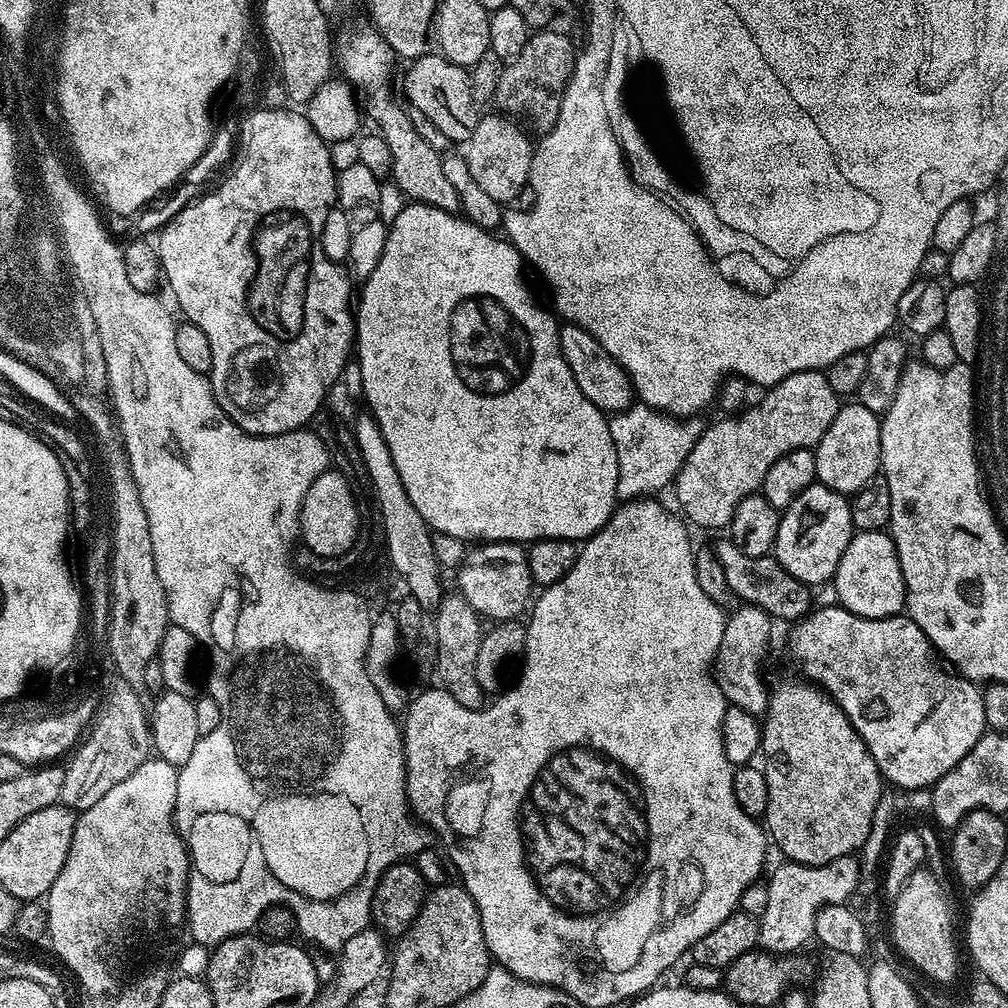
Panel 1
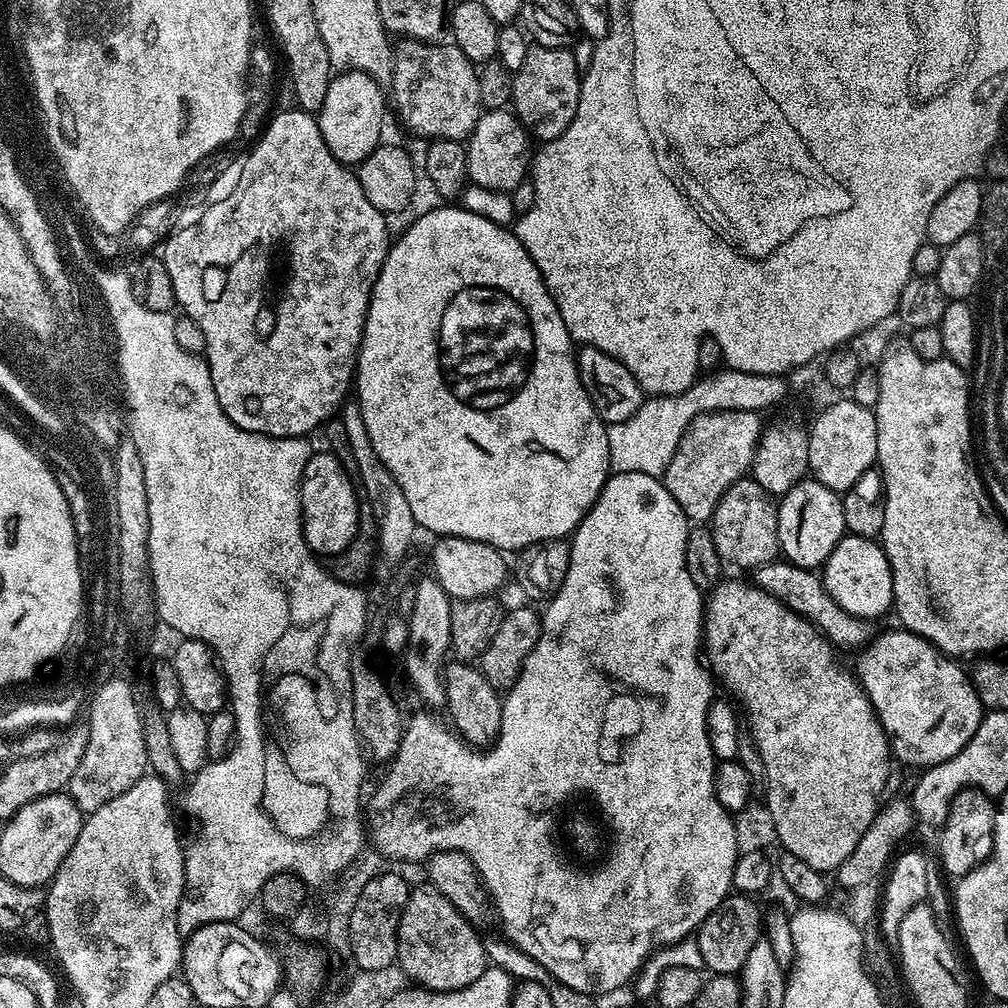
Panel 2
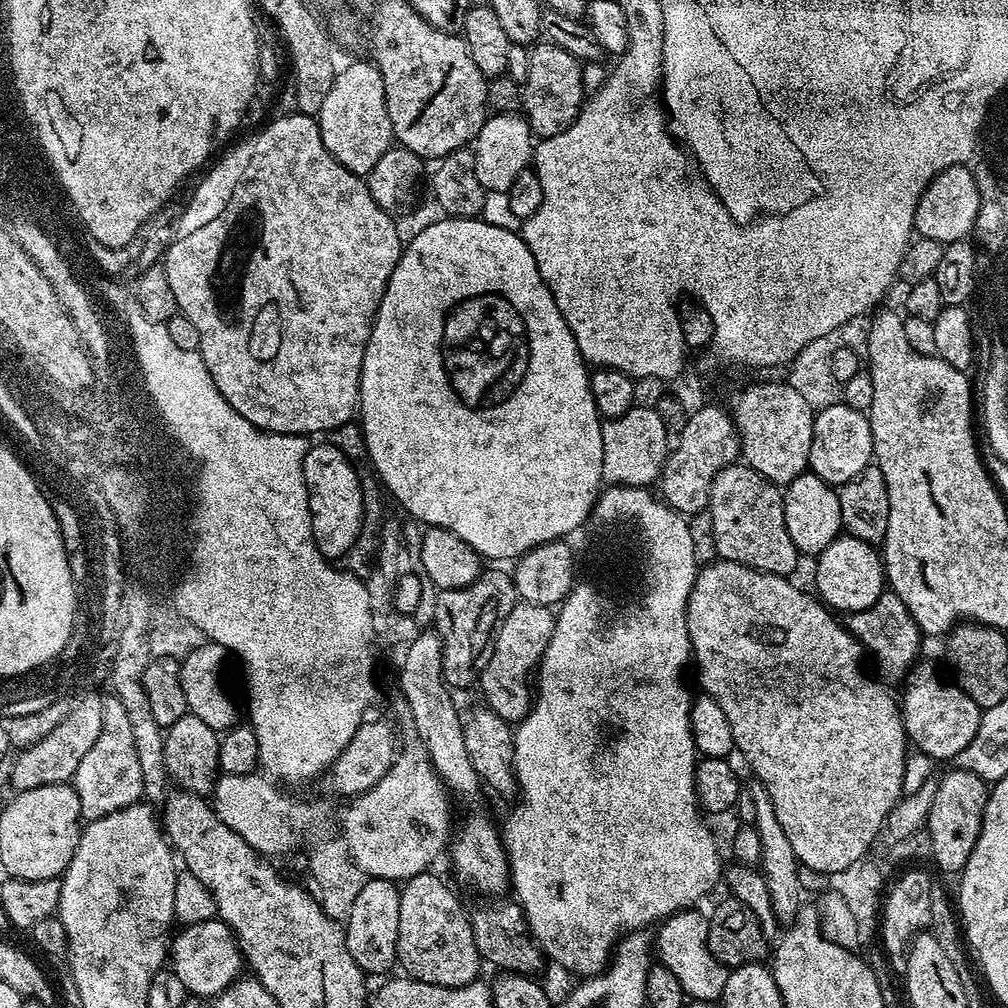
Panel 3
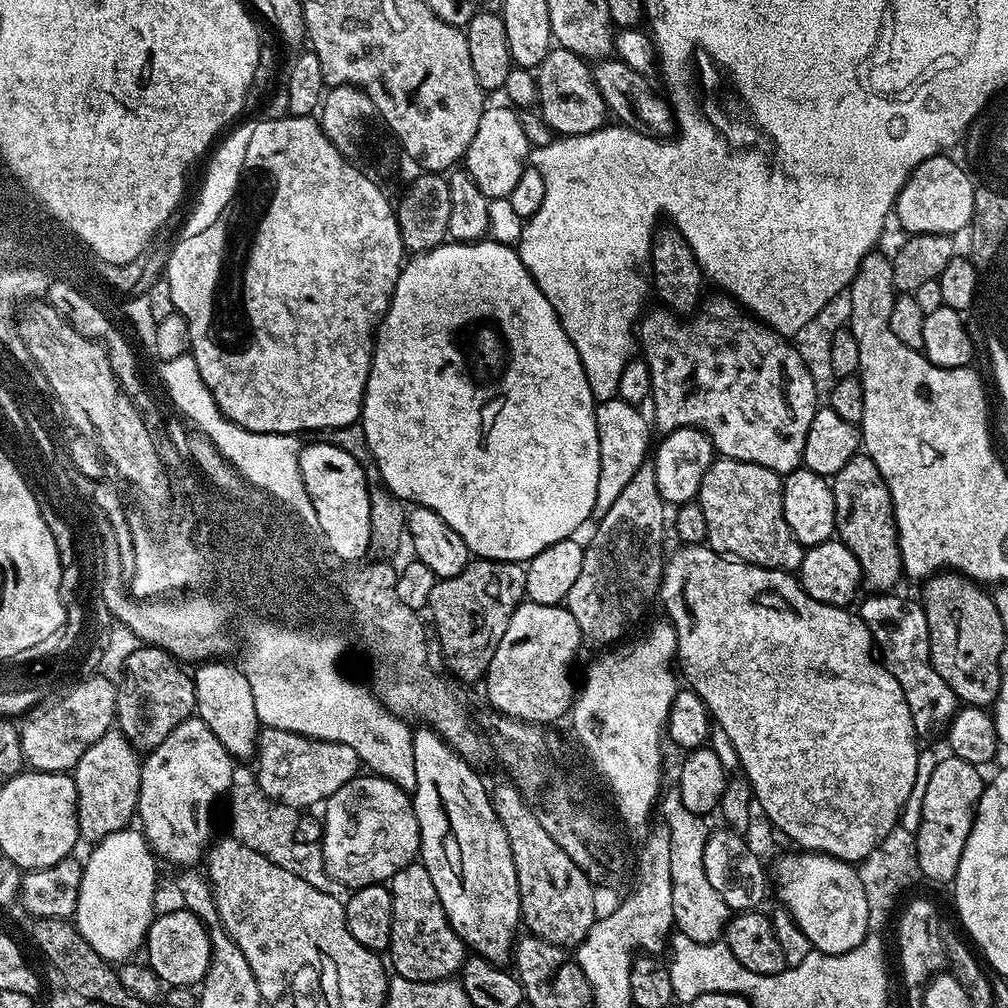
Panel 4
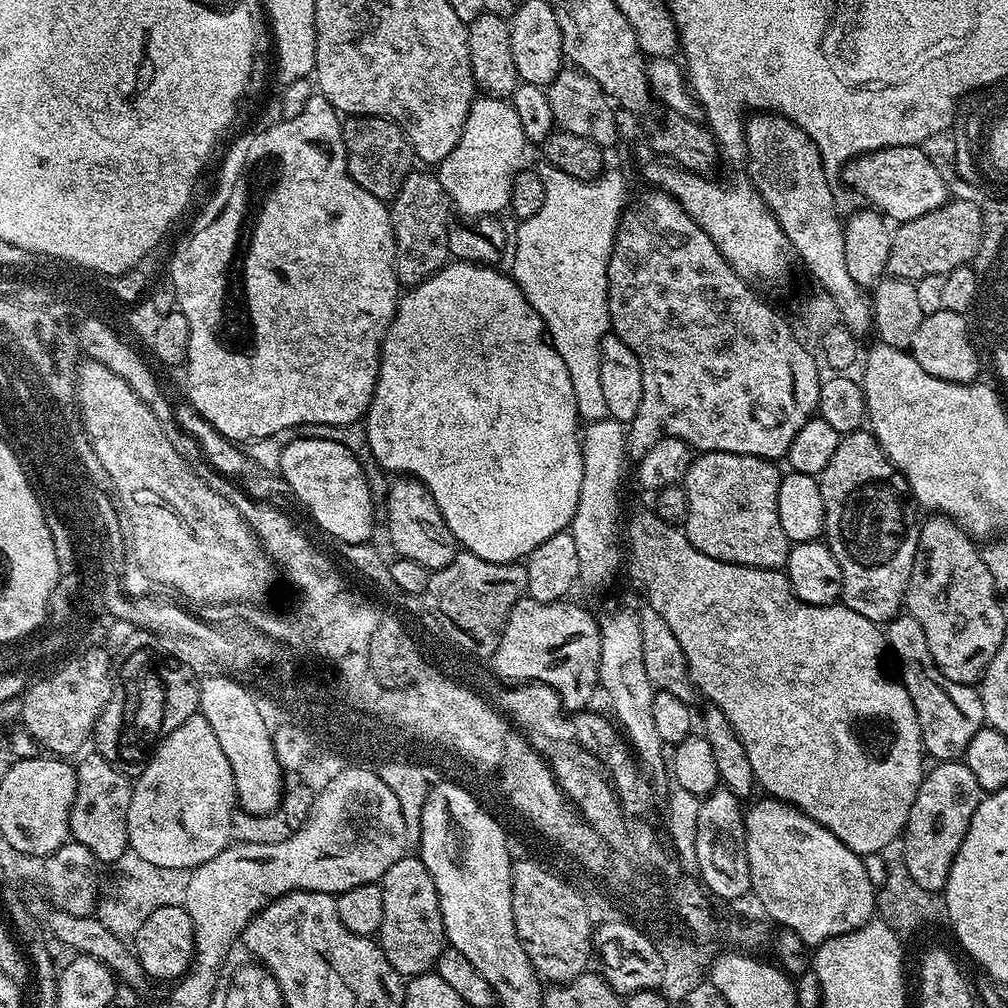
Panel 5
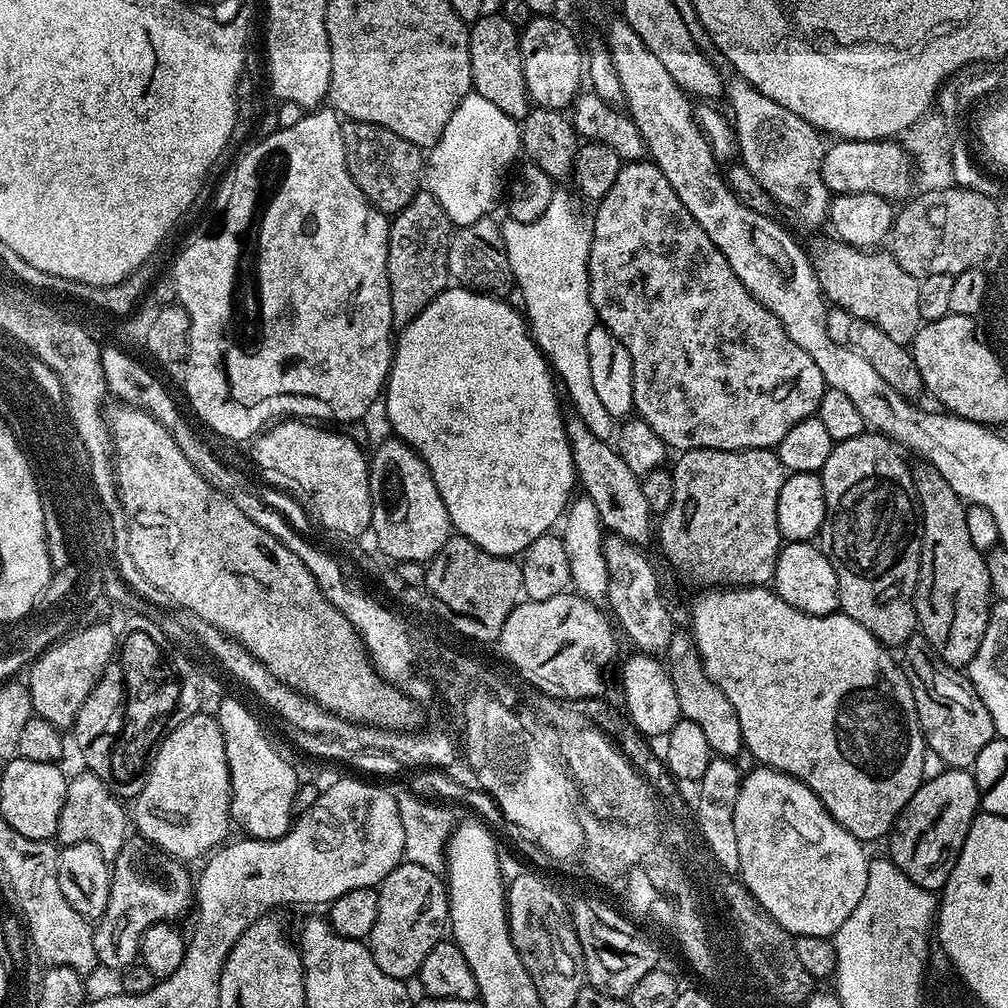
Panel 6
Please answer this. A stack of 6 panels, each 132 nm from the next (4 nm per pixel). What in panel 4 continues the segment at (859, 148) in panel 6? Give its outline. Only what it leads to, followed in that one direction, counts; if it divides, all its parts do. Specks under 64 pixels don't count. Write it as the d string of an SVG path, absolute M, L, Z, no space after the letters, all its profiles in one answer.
M941 154L938 156L931 156L926 162L922 162L917 166L916 169L914 169L908 176L908 181L904 183L902 186L902 190L900 193L896 196L896 207L894 209L894 216L895 219L900 219L900 224L902 227L905 228L905 233L908 234L919 234L921 232L929 232L930 234L942 234L943 236L949 235L949 234L957 234L956 232L960 232L969 227L971 225L971 222L973 220L973 212L975 210L975 190L973 188L973 179L971 175L965 169L959 168L958 165L955 164L954 161L951 160L951 155L948 154Z

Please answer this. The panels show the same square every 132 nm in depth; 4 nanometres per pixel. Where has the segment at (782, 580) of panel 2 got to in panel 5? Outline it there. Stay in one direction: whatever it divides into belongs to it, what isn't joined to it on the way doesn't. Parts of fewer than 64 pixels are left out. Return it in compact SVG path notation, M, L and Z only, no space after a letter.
M907 614L895 616L886 625L886 644L900 663L899 679L910 694L910 702L920 723L922 747L936 762L956 762L970 746L970 738L985 727L984 704L975 687L950 682L936 669L930 650L926 646L926 634L918 626L918 618Z

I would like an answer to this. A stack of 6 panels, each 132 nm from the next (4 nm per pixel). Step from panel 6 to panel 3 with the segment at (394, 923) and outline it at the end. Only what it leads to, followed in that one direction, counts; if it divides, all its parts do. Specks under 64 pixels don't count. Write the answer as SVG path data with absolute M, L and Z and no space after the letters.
M432 870L403 881L398 906L398 946L396 958L411 979L434 986L461 988L473 983L482 967L480 951L474 942L469 913L458 897Z

